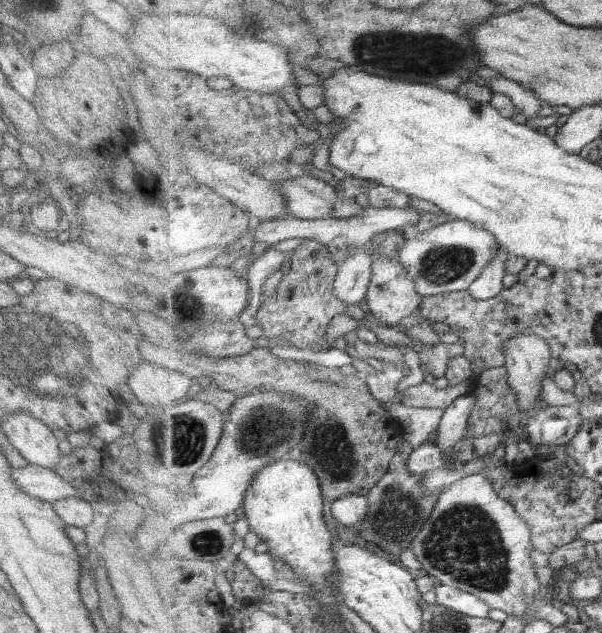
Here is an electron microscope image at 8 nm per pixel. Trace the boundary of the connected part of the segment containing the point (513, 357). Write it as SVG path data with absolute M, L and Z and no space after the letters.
M522 332L506 342L502 349L506 355L504 367L509 374L507 383L514 390L514 395L518 397L518 406L529 423L530 419L549 407L548 401L540 399L538 394L542 394L542 380L551 376L552 372L550 370L550 359L552 359L550 345L544 338L540 338L534 333Z

